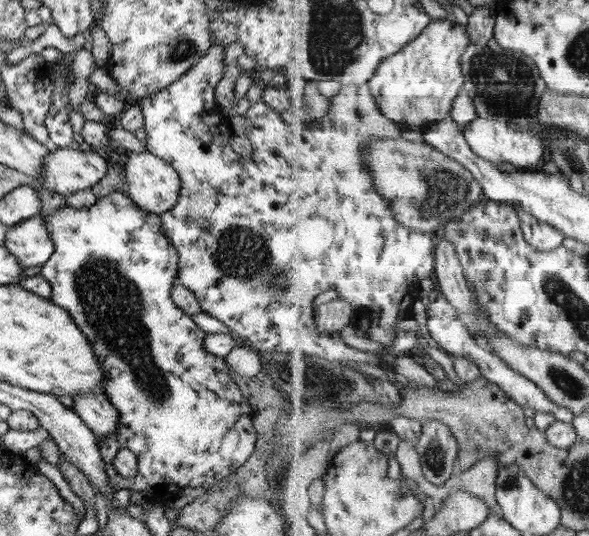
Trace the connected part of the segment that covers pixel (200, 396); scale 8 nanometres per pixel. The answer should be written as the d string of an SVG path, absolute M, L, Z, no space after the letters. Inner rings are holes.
M114 191L104 197L100 197L92 205L81 207L80 209L73 208L66 203L64 207L54 209L52 213L40 211L38 214L43 219L50 241L52 241L52 246L54 246L53 253L40 266L39 271L39 274L48 281L51 287L48 299L54 305L59 305L66 313L69 313L73 323L84 333L85 339L88 339L88 343L92 345L92 351L98 357L98 363L100 363L101 371L104 373L103 380L101 381L103 395L107 397L110 405L118 412L118 421L115 429L116 435L98 438L98 454L100 454L100 460L104 464L104 474L106 474L108 484L112 486L112 490L134 490L147 497L151 497L160 491L180 493L184 487L208 489L217 481L234 473L250 457L254 450L258 437L255 434L255 426L259 422L255 418L256 412L247 404L237 385L227 374L224 358L206 353L201 348L201 341L205 333L192 322L189 315L182 312L171 300L169 291L177 279L177 254L174 248L172 248L170 240L161 231L159 216L140 209L128 195L124 195L120 191ZM120 449L126 449L136 457L136 476L132 479L119 477L116 470L114 470L114 466L112 466L114 455Z

